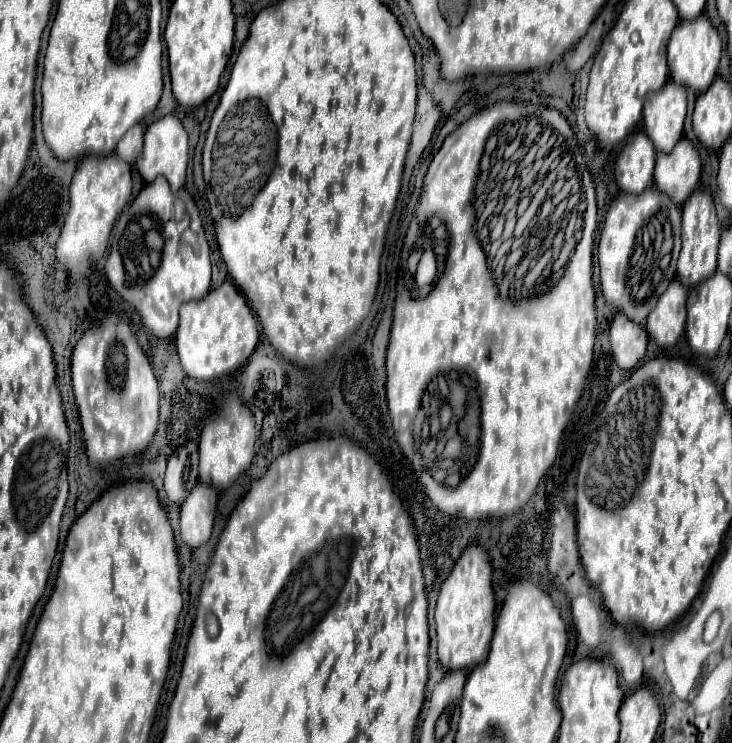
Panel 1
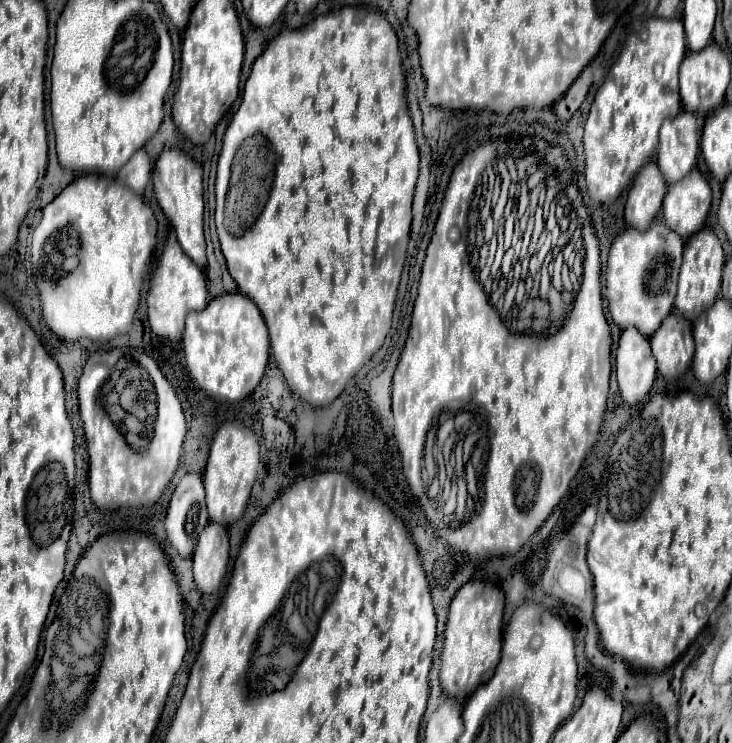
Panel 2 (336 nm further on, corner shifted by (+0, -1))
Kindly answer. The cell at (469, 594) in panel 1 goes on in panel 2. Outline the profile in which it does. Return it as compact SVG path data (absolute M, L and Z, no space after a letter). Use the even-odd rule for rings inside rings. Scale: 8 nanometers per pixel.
M471 579L449 605L449 621L445 627L445 643L441 653L441 687L449 697L467 699L477 683L487 683L501 657L501 621L503 593L491 583Z

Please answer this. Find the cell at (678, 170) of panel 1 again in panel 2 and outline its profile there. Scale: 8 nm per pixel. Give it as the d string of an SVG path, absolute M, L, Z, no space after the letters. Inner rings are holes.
M693 169L687 177L677 181L675 185L669 185L667 197L663 199L663 217L665 217L667 225L671 225L671 229L675 229L675 233L679 233L679 237L689 239L693 233L703 229L709 207L711 207L711 187L709 187L707 179L697 169Z

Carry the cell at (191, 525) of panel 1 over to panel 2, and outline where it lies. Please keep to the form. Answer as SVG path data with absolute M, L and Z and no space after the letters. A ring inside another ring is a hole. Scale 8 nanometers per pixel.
M207 523L199 533L193 553L195 585L201 593L213 593L219 589L229 561L229 537L225 525Z

